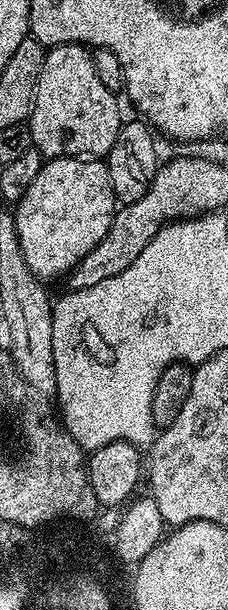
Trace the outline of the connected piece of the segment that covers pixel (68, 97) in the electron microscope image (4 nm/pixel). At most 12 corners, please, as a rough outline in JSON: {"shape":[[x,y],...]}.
{"shape":[[51,46],[38,75],[32,145],[107,158],[117,94],[85,46]]}

